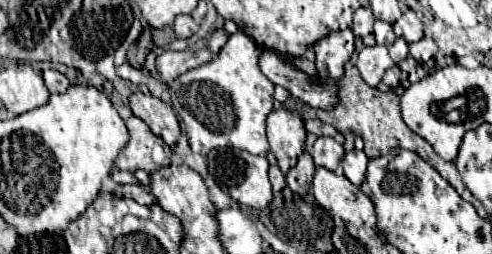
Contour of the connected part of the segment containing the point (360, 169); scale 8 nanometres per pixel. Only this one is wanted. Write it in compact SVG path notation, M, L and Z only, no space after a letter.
M363 150L345 152L345 156L343 156L343 160L341 160L341 166L343 166L343 174L349 178L351 184L359 186L361 180L365 180L367 162L369 162L369 158L365 156Z

